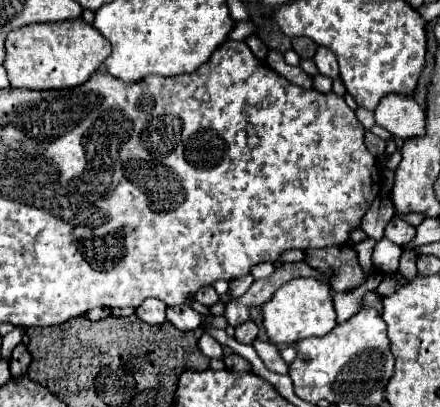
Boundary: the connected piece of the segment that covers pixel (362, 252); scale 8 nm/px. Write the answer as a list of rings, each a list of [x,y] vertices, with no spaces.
[[[365,238],[363,242],[359,244],[353,244],[353,250],[357,252],[357,258],[359,258],[359,264],[363,268],[365,274],[369,274],[373,268],[373,262],[371,262],[371,254],[373,254],[373,248],[375,248],[377,240],[371,240],[371,238]]]

